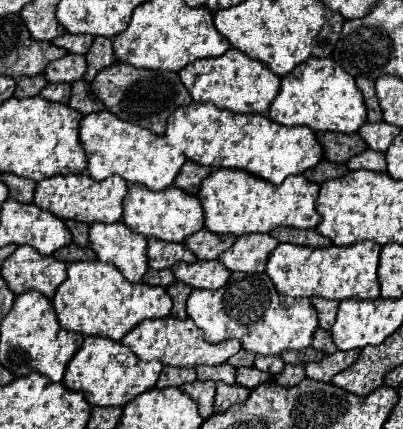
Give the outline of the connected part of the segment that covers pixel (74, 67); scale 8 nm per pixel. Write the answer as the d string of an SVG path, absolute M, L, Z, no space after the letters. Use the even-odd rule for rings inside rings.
M69 53L63 59L49 63L49 67L45 69L45 77L49 83L73 83L83 79L85 71L87 71L85 55Z

